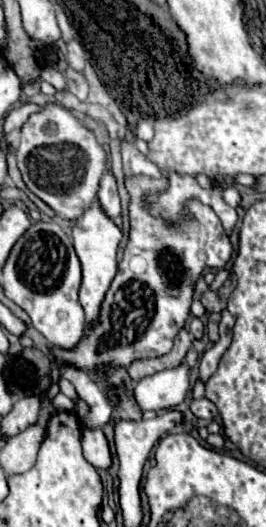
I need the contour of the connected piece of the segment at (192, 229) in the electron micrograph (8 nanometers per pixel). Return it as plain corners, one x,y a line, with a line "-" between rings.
132,177
126,179
126,189
132,197
130,239
124,257
118,263
118,273
100,305
100,315
94,325
86,327
84,337
76,347
50,347
58,369
80,369
96,383
106,381
120,367
130,367
130,363
136,359
154,359
166,355
172,349
174,337
190,315
196,279
208,267
226,267
232,253
228,235
210,207
200,205
198,201
188,201
186,211
190,211
194,219
182,225
168,225
150,217
142,207
142,195
150,189
164,189
164,181

